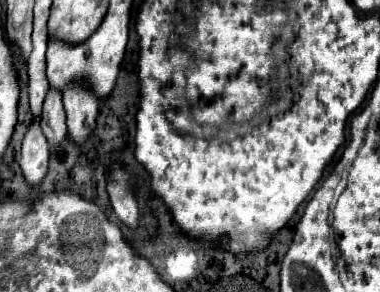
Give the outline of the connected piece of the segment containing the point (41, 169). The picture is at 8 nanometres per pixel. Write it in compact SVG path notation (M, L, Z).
M35 118L27 128L27 134L23 138L19 164L23 170L25 182L31 188L37 188L41 184L41 180L47 176L49 144L47 144L47 138L43 136L43 132L39 128L39 118Z

